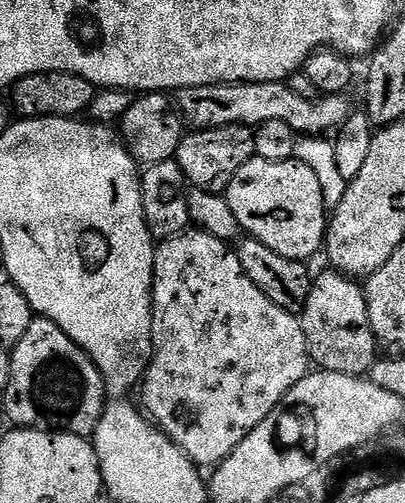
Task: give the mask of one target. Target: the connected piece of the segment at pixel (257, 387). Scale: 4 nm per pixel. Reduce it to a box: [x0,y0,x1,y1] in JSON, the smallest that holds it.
[139,231,310,467]

